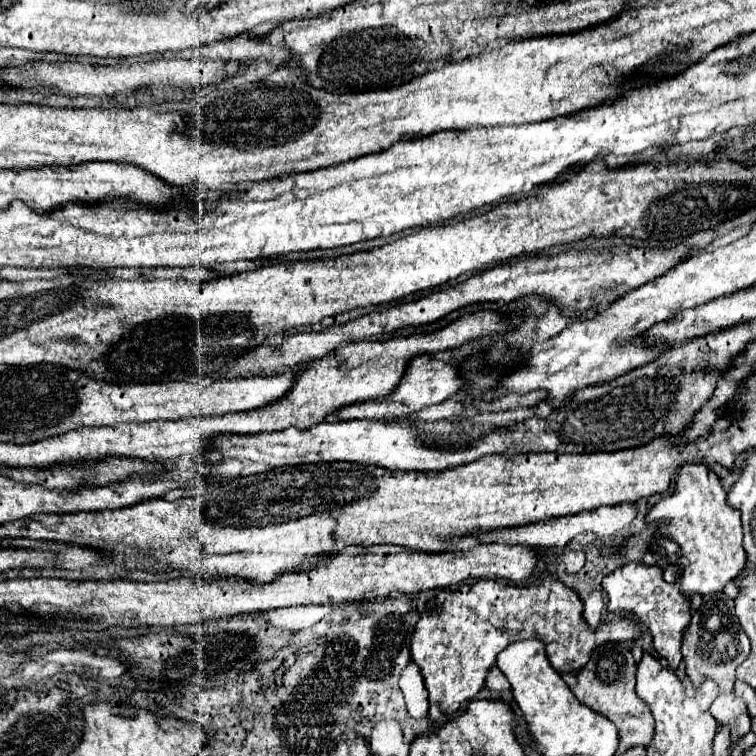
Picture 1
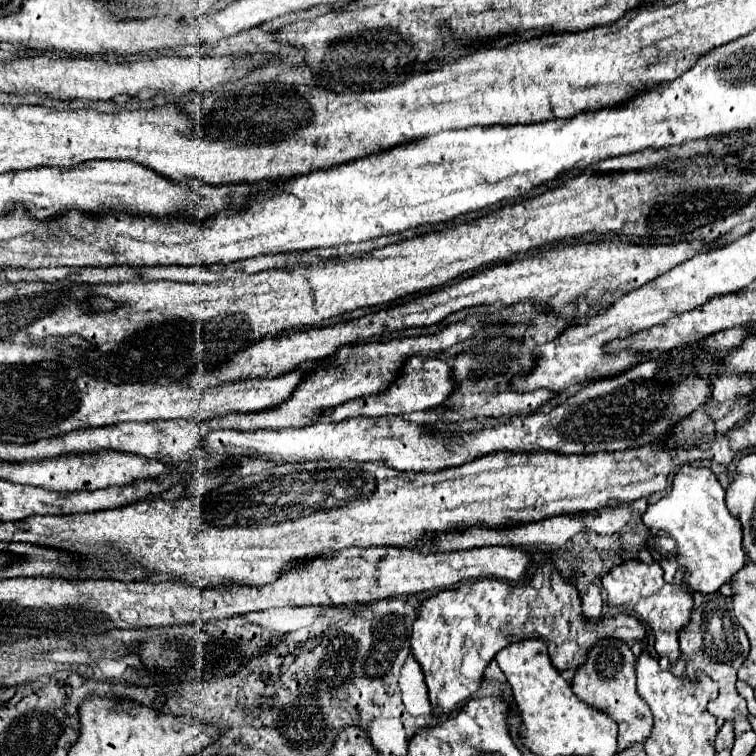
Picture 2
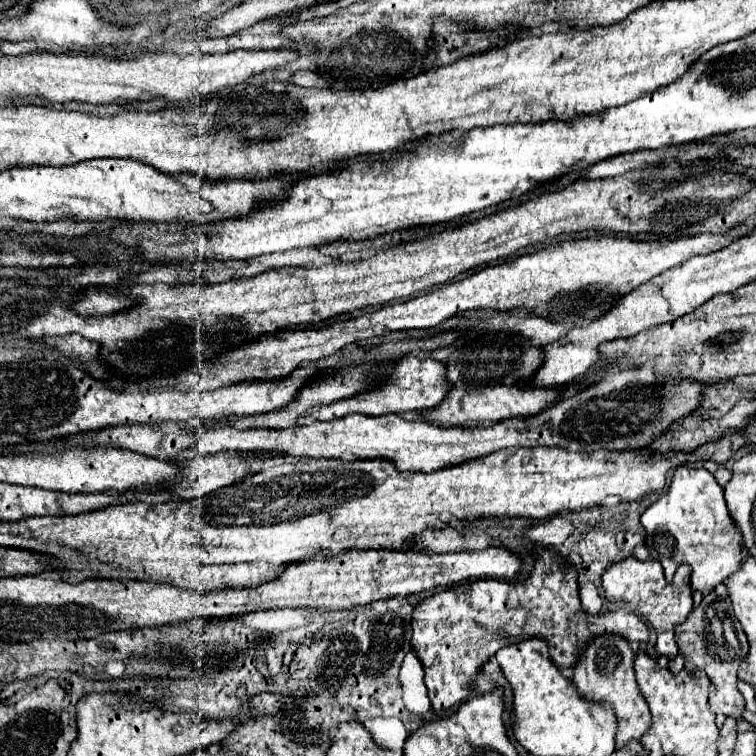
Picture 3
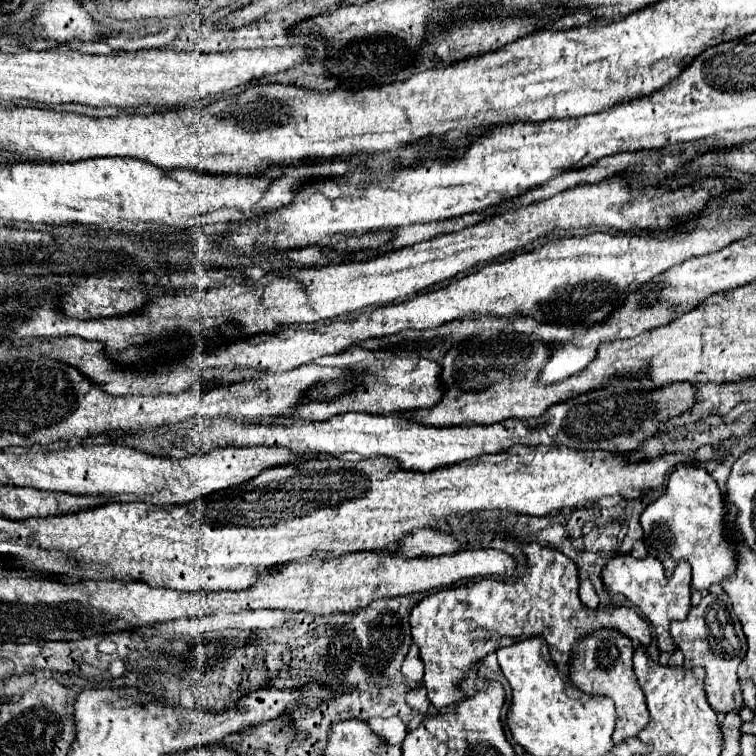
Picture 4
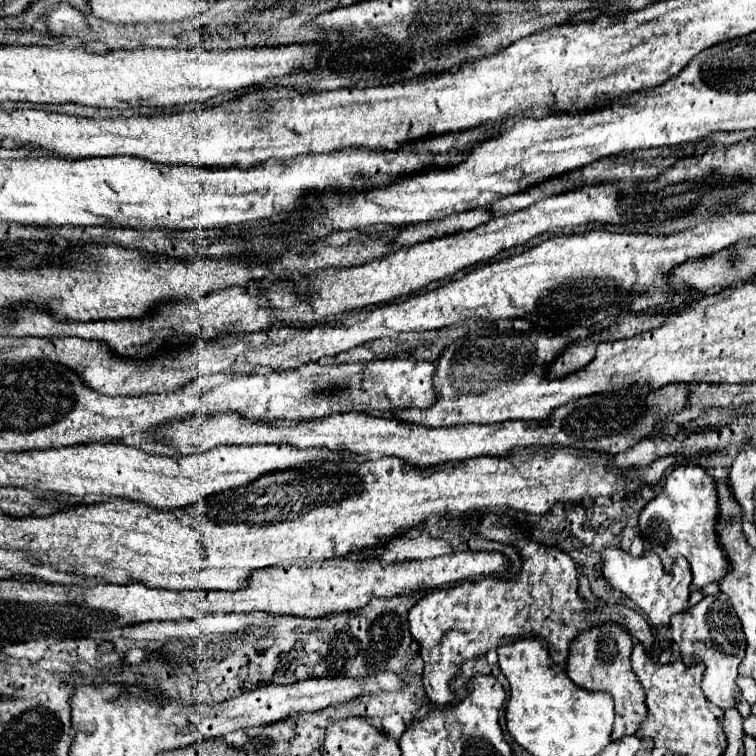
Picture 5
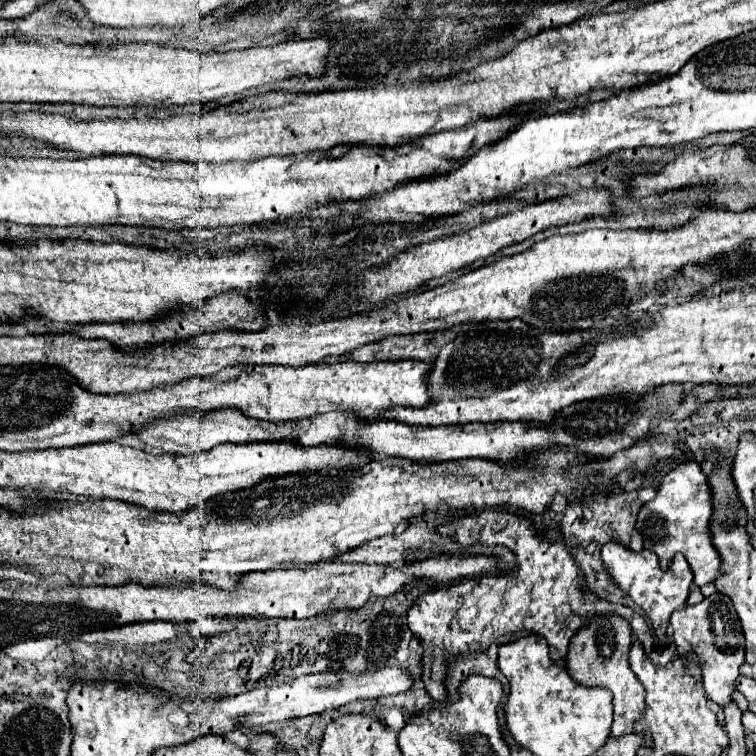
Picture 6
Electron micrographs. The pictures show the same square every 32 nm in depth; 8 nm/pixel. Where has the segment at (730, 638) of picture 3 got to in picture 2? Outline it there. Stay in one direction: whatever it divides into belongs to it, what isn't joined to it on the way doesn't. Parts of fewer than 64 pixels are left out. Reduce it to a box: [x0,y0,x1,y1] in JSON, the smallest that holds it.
[678,592,750,734]

